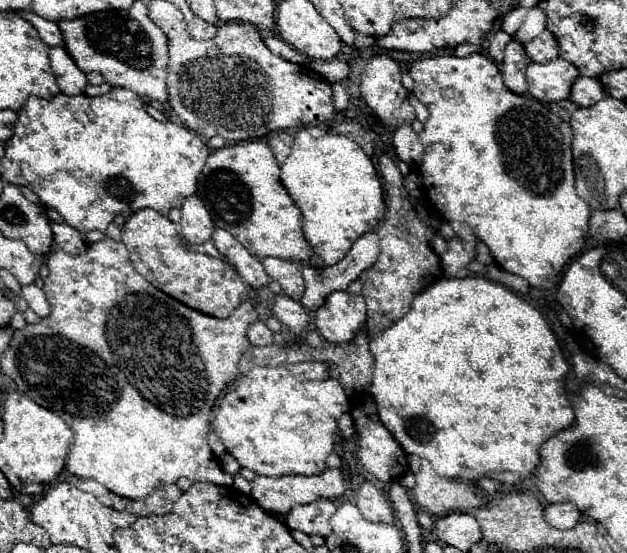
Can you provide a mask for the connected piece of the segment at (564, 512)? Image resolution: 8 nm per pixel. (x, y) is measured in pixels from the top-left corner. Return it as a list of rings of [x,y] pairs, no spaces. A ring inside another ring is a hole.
[[[571,502],[549,504],[545,508],[545,520],[559,530],[567,530],[579,522],[579,510]]]

